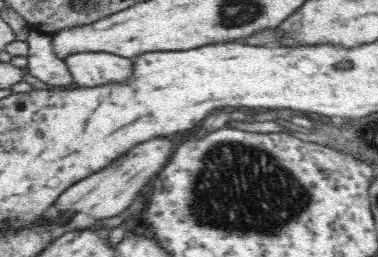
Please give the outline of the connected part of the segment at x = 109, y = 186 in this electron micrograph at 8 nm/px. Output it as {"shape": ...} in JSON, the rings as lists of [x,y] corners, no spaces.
{"shape":[[[163,136],[133,146],[108,167],[96,172],[96,174],[90,174],[88,178],[74,183],[74,186],[65,190],[56,199],[56,202],[53,202],[51,209],[53,214],[66,216],[68,220],[78,216],[78,214],[90,216],[94,220],[102,220],[105,217],[120,214],[129,207],[133,198],[142,192],[144,184],[164,168],[171,148],[171,143]]]}

